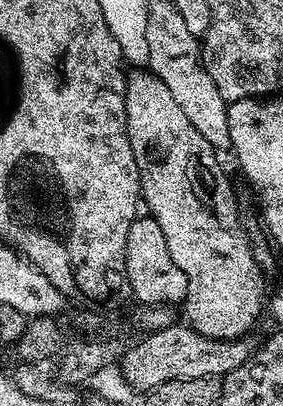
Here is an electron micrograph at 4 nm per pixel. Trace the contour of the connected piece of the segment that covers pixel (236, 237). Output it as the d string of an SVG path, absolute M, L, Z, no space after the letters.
M134 70L126 77L126 133L140 174L145 211L154 217L160 230L164 230L168 254L172 254L172 262L176 262L188 278L184 309L189 326L210 339L245 337L253 330L258 315L264 312L266 284L262 281L263 269L254 257L255 249L250 248L250 240L246 237L248 232L242 222L239 201L234 201L233 190L218 180L219 157L214 148L208 146L197 133L196 126L188 122L168 86L149 70Z

